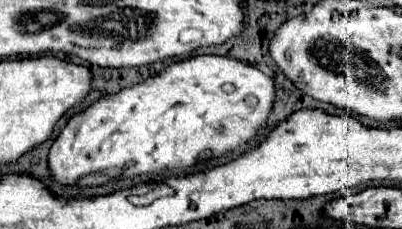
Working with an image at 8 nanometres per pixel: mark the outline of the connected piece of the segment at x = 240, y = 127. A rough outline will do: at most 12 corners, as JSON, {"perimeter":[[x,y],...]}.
{"perimeter":[[189,57],[75,113],[59,183],[187,169],[249,141],[273,79]]}

